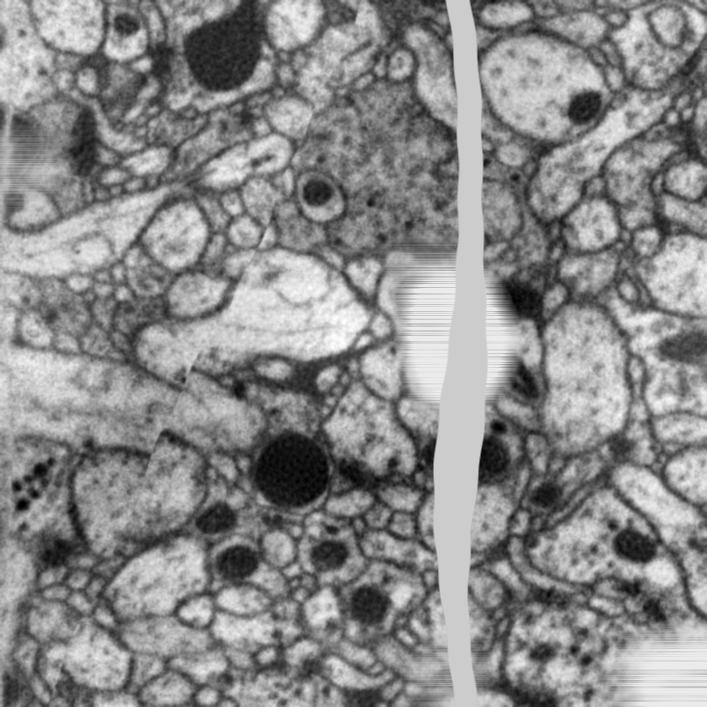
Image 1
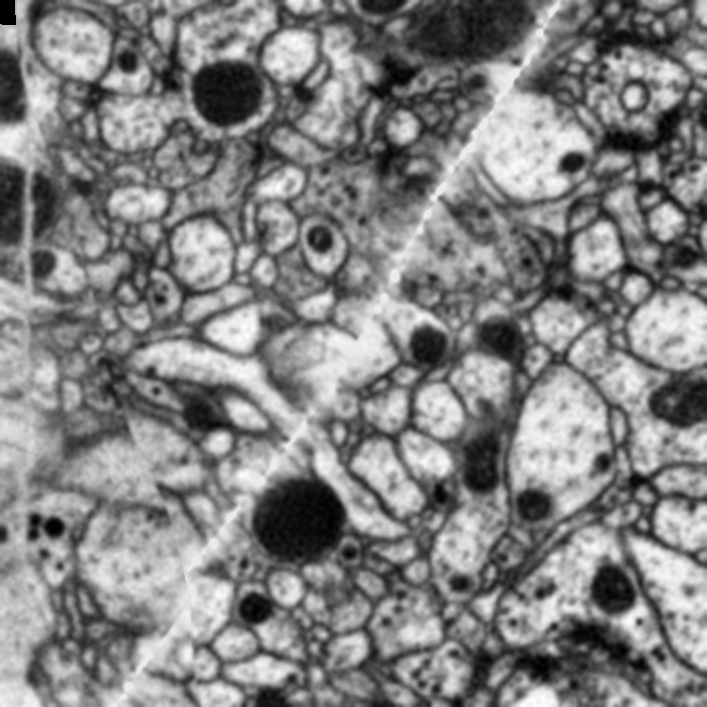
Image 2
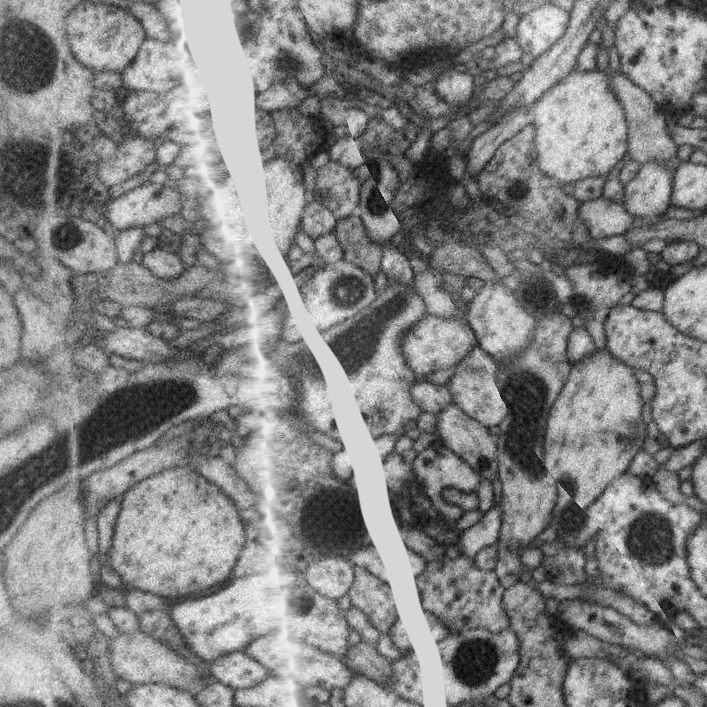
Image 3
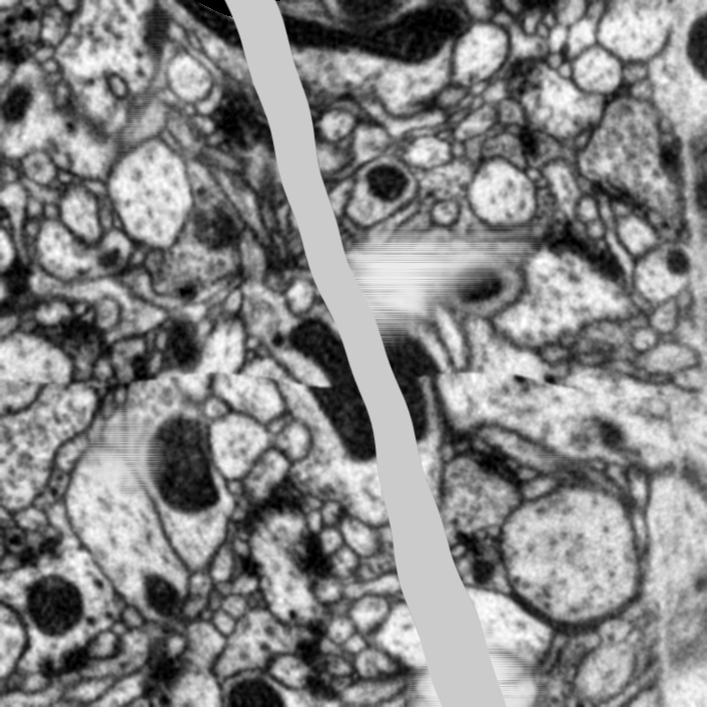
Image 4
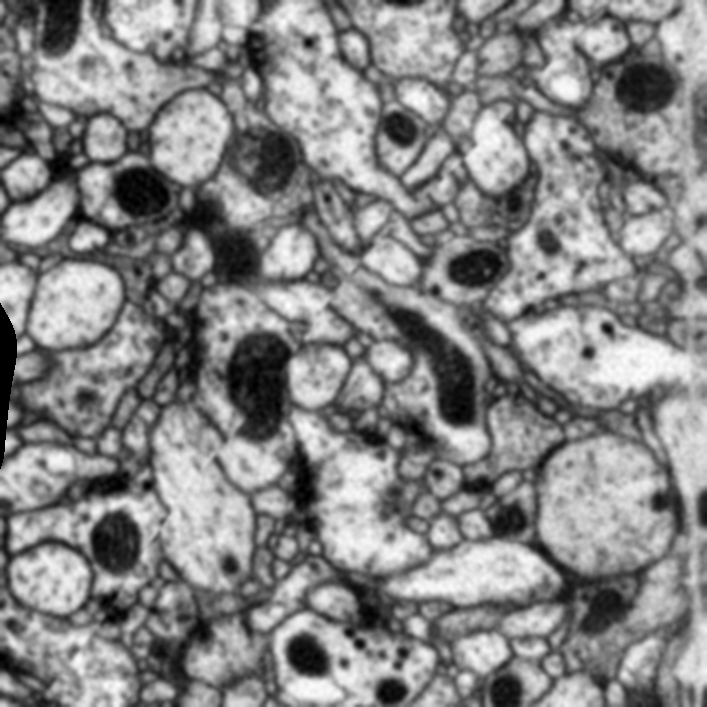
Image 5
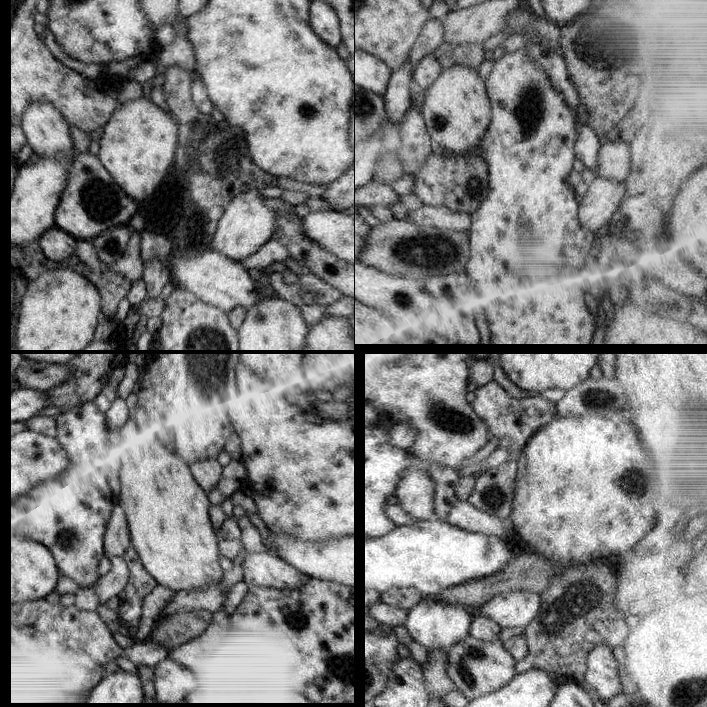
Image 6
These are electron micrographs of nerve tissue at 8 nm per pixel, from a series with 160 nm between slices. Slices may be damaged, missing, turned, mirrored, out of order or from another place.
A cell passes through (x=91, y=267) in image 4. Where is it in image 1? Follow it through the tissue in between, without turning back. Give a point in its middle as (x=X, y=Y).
(x=690, y=179)

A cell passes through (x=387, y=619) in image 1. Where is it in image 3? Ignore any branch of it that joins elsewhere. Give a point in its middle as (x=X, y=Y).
(x=456, y=590)

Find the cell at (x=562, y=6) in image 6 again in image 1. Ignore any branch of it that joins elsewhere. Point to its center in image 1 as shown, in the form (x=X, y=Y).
(x=129, y=37)

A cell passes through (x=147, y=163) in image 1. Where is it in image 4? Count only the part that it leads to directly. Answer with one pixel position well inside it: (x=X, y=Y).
(x=635, y=235)

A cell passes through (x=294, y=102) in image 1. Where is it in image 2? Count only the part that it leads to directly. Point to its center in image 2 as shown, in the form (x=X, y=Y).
(x=289, y=143)

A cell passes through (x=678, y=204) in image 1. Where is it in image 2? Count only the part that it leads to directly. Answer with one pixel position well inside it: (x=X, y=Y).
(x=647, y=256)

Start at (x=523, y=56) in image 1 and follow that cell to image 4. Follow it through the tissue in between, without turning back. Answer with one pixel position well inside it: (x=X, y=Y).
(x=149, y=192)

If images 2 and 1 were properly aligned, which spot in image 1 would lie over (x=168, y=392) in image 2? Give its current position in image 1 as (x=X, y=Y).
(x=155, y=357)

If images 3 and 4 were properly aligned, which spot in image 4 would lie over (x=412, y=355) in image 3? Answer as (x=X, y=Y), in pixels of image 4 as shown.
(x=287, y=406)

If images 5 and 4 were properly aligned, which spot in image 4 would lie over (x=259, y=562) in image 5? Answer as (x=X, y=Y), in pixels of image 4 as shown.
(x=205, y=614)

